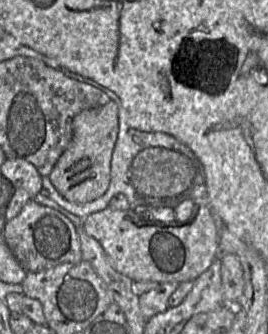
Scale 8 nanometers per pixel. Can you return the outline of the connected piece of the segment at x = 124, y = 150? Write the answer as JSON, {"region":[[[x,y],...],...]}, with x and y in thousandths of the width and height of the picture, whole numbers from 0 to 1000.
{"region":[[[437,320],[444,395],[418,458],[410,548],[396,575],[328,608],[269,608],[224,584],[179,530],[160,527],[157,557],[179,590],[299,653],[399,623],[433,581],[474,593],[489,629],[522,617],[646,626],[690,599],[754,599],[769,587],[761,506],[713,446],[623,398],[534,395],[485,380],[463,326]]]}

